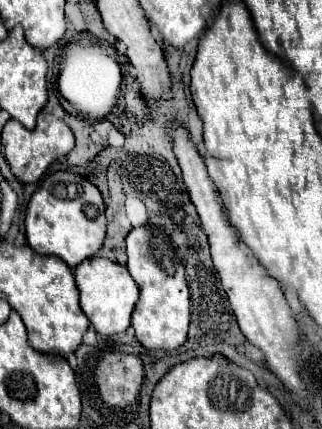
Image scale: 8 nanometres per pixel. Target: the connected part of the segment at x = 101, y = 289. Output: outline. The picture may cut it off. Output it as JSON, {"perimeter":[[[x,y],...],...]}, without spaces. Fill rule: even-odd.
{"perimeter":[[[91,257],[77,265],[73,273],[81,293],[81,309],[87,315],[89,323],[95,327],[95,331],[101,335],[115,335],[127,331],[131,325],[131,311],[139,297],[139,287],[129,275],[127,267],[105,257]]]}

